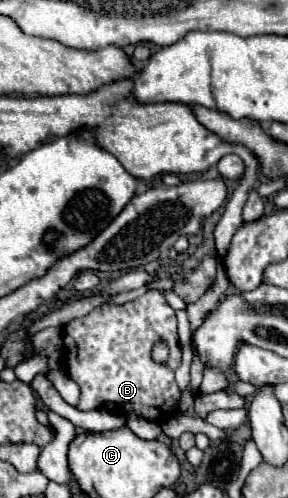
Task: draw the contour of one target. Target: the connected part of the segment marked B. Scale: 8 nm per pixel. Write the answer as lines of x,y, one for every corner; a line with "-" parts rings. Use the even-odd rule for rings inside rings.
146,291
142,297
118,307
104,303
86,317
72,319
64,327
62,367
80,387
76,409
108,409
120,415
136,413
156,423
176,413
182,395
174,379
174,369
180,365
176,325
176,311
160,291
-
158,339
170,345
170,361
166,365
154,363
150,357
152,345
-
72,351
76,351
76,357
72,357

